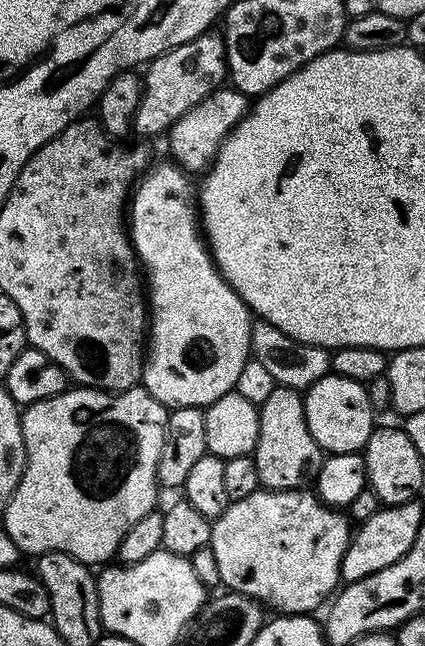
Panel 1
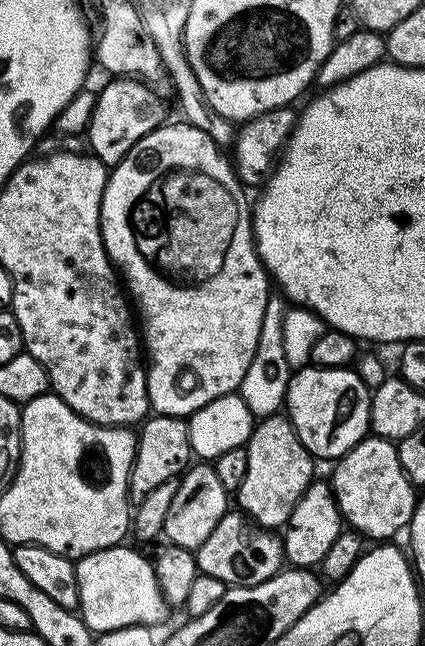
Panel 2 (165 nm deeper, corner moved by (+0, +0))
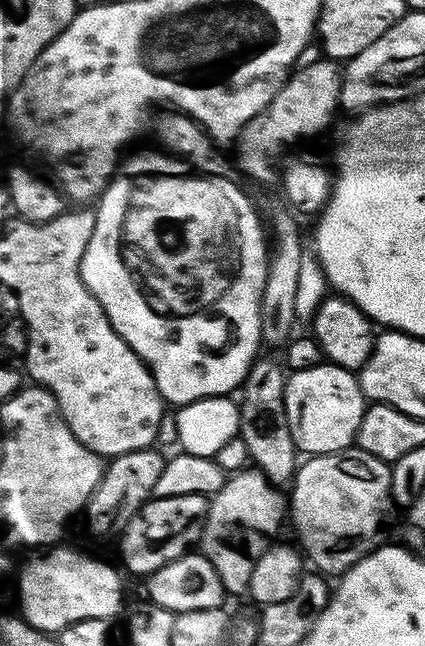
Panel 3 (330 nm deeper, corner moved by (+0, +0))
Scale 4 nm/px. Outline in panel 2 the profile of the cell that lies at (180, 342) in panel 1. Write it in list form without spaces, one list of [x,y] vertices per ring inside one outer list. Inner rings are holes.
[[[165,122],[153,132],[142,137],[122,158],[120,164],[111,169],[108,185],[103,191],[100,229],[104,235],[104,249],[108,251],[113,265],[122,273],[127,291],[134,304],[134,299],[136,299],[136,304],[140,307],[138,320],[142,325],[142,344],[146,349],[148,403],[153,413],[162,416],[187,418],[202,406],[206,406],[206,402],[214,402],[214,398],[235,393],[246,374],[246,366],[250,366],[250,358],[254,358],[254,350],[258,346],[258,334],[262,330],[262,318],[266,314],[270,295],[270,289],[268,289],[268,284],[270,288],[270,277],[264,271],[264,264],[256,253],[256,238],[252,234],[250,200],[248,204],[248,196],[244,193],[245,185],[236,175],[236,169],[230,163],[229,157],[227,160],[223,154],[225,153],[222,148],[216,145],[202,130],[185,122],[178,122],[178,124]]]

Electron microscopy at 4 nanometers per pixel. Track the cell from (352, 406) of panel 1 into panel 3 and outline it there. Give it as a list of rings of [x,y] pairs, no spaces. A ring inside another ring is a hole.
[[[321,362],[310,370],[292,372],[284,385],[285,418],[288,420],[289,432],[295,447],[301,453],[304,451],[304,454],[327,456],[330,452],[343,452],[351,449],[356,439],[358,426],[362,422],[365,407],[366,401],[359,379],[336,364]]]

